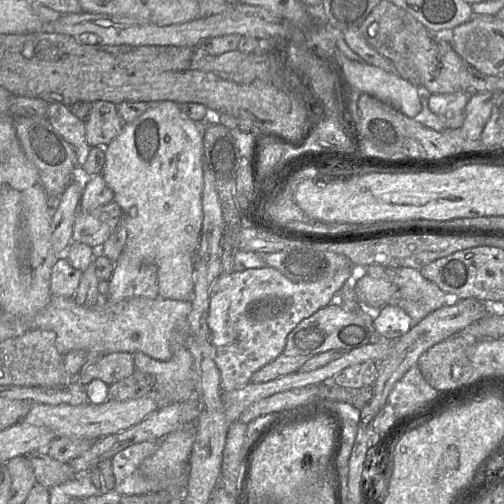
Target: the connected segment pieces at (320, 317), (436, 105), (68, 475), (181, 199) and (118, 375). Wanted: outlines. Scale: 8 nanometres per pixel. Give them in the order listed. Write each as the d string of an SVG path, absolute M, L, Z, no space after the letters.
M330 303L302 320L288 335L283 351L288 356L313 356L331 349L353 350L379 340L373 326L373 314L356 314L344 310L340 303Z
M458 91L450 94L431 94L429 109L445 124L447 129L462 127L466 116L466 105L473 93Z
M36 451L25 456L32 466L36 483L47 488L51 488L77 476L68 463L55 460L46 452Z
M176 102L149 104L149 108L136 120L125 124L120 134L105 148L106 161L101 174L123 214L127 230L124 253L130 260L143 260L156 266L158 297L192 302L192 263L203 222L203 138L206 124L192 121Z
M115 352L101 356L92 365L79 371L76 381L87 385L99 379L108 386L129 375L135 370L133 355L127 352Z

